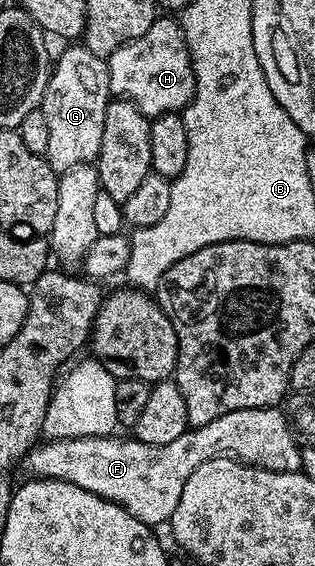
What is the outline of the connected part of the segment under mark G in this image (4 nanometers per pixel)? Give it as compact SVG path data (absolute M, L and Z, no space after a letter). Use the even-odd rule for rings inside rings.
M83 46L65 48L68 49L57 60L55 57L54 67L51 69L48 85L44 91L44 101L41 102L38 109L46 118L46 127L50 134L50 146L46 153L46 159L57 174L79 164L92 164L99 158L102 150L102 126L106 123L106 106L112 96L107 59L94 54Z

